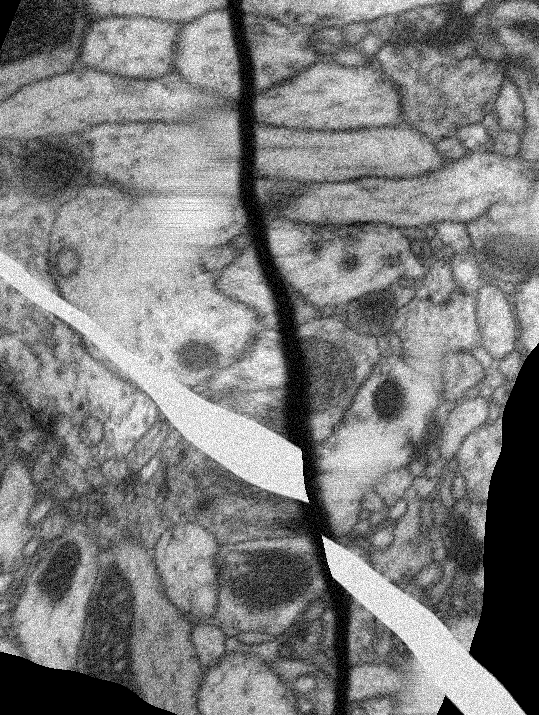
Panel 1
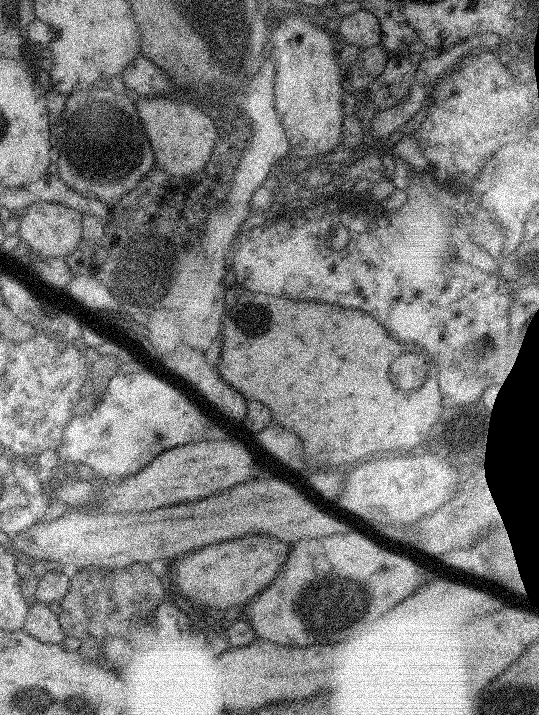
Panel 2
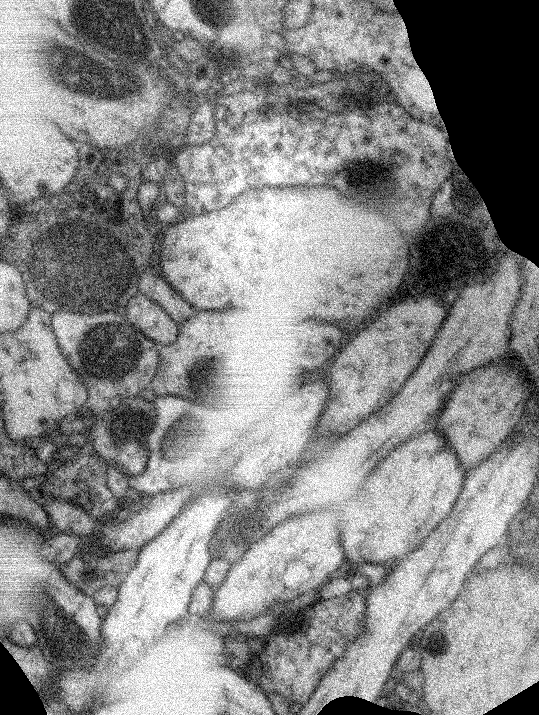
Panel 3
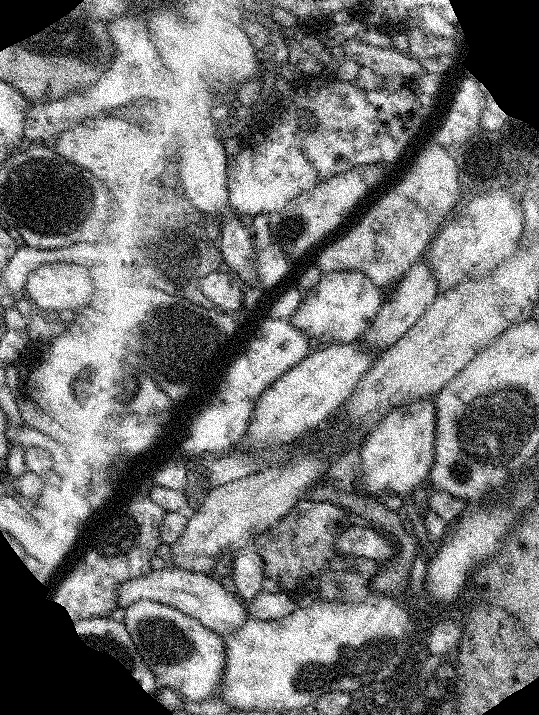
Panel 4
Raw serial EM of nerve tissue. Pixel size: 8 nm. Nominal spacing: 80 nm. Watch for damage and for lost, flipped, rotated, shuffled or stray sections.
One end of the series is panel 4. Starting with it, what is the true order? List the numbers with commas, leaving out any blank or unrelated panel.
4, 2, 1, 3

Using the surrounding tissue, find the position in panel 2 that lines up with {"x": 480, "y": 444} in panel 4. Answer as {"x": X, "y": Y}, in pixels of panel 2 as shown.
{"x": 310, "y": 609}

